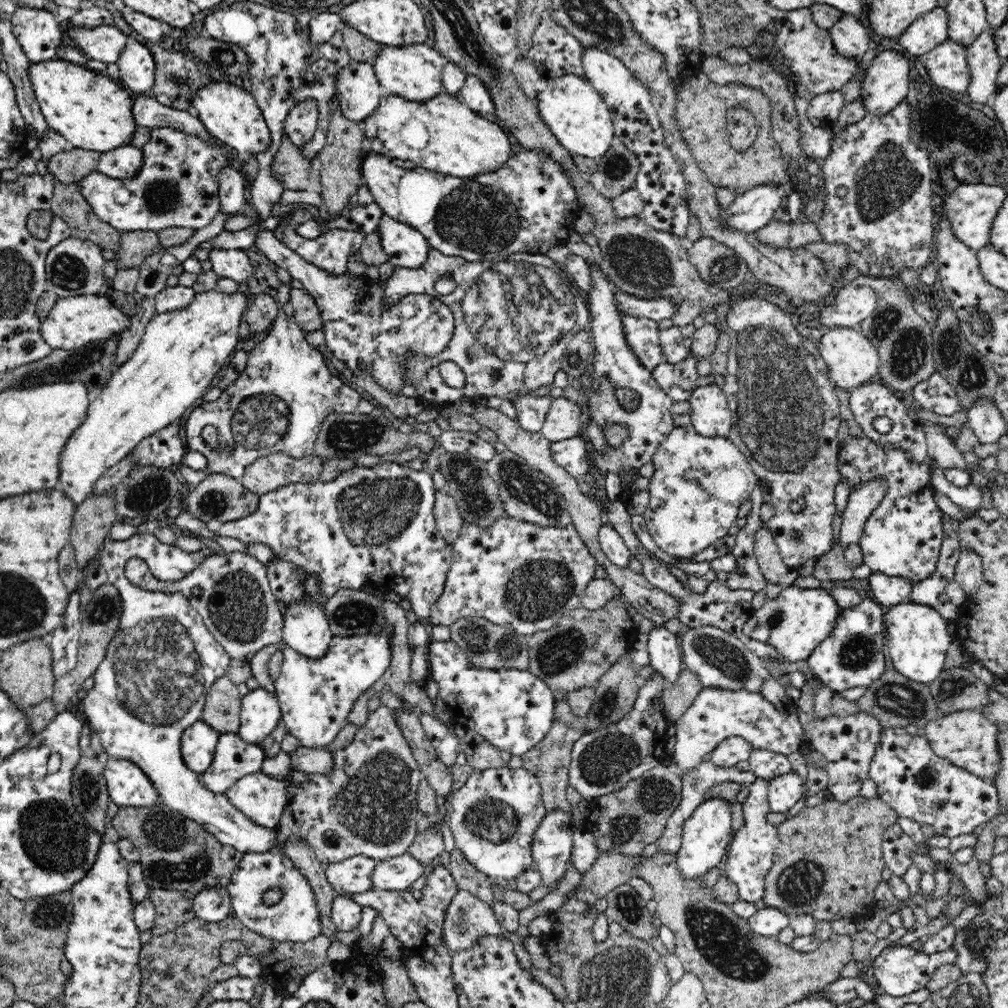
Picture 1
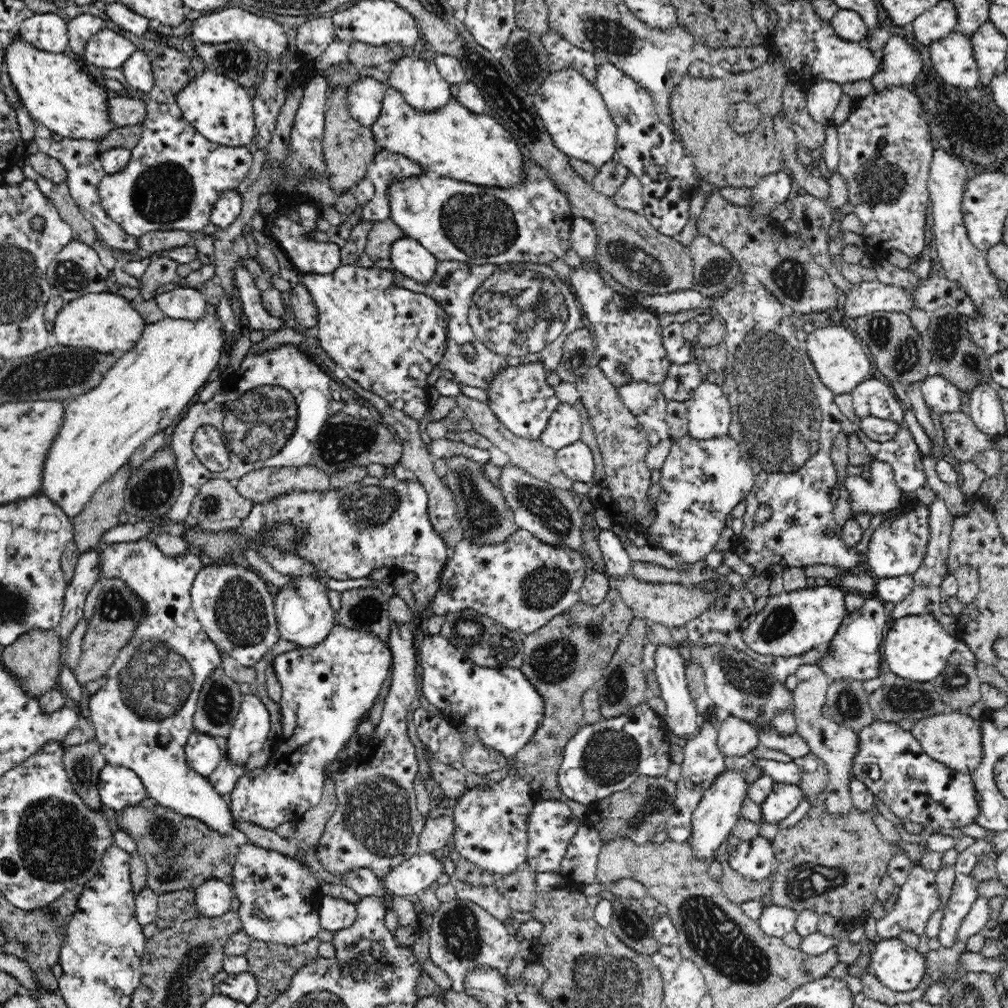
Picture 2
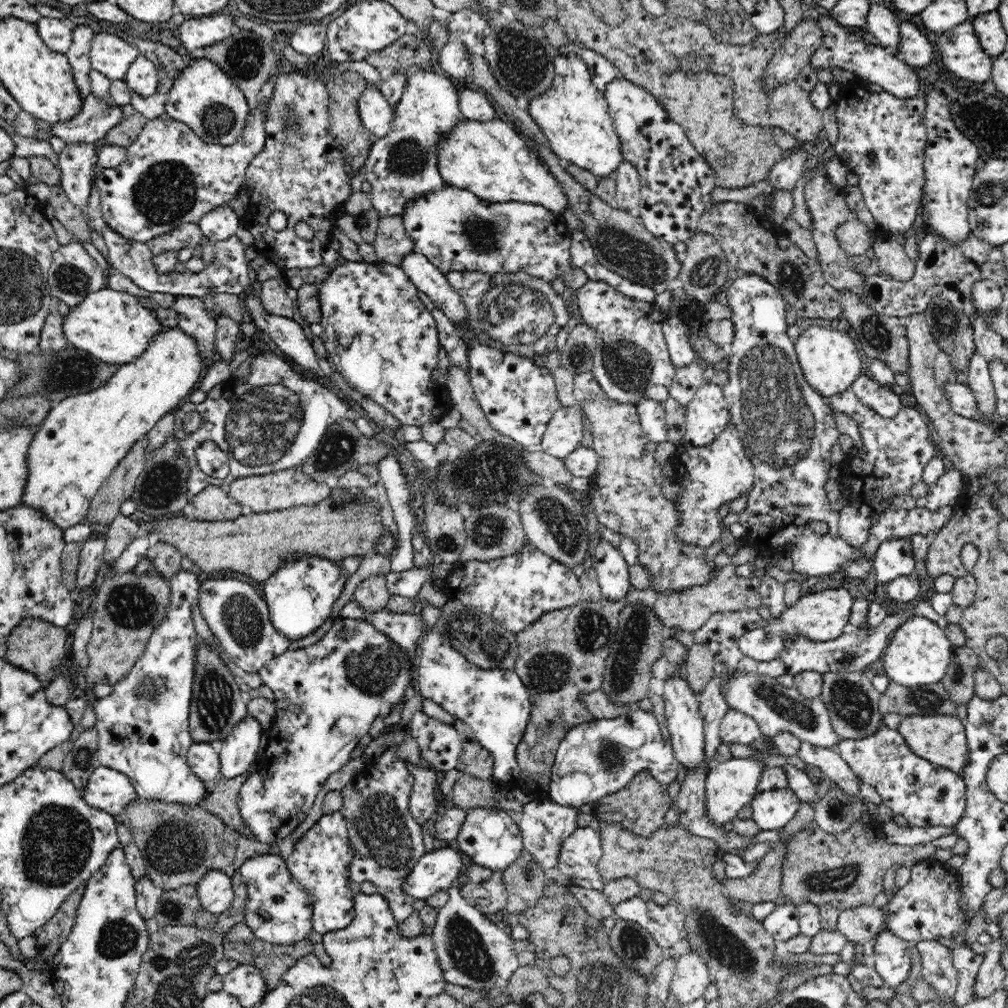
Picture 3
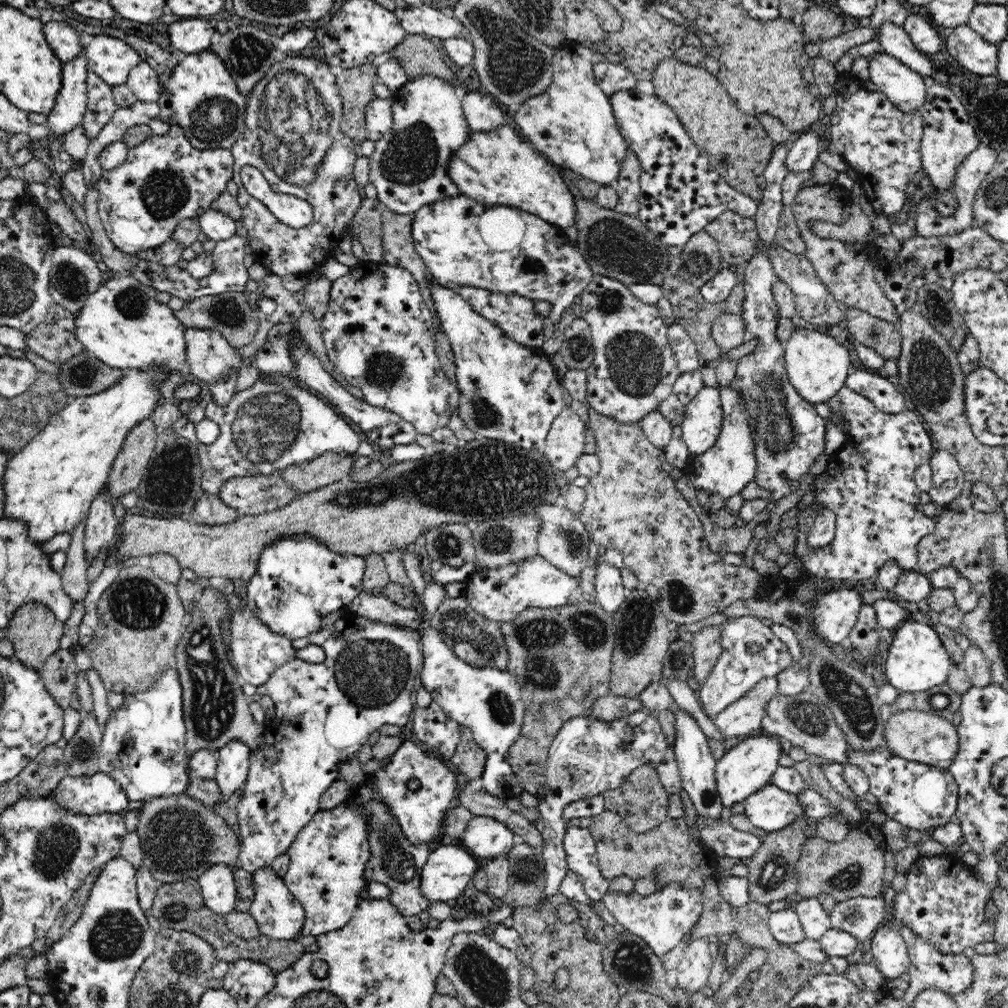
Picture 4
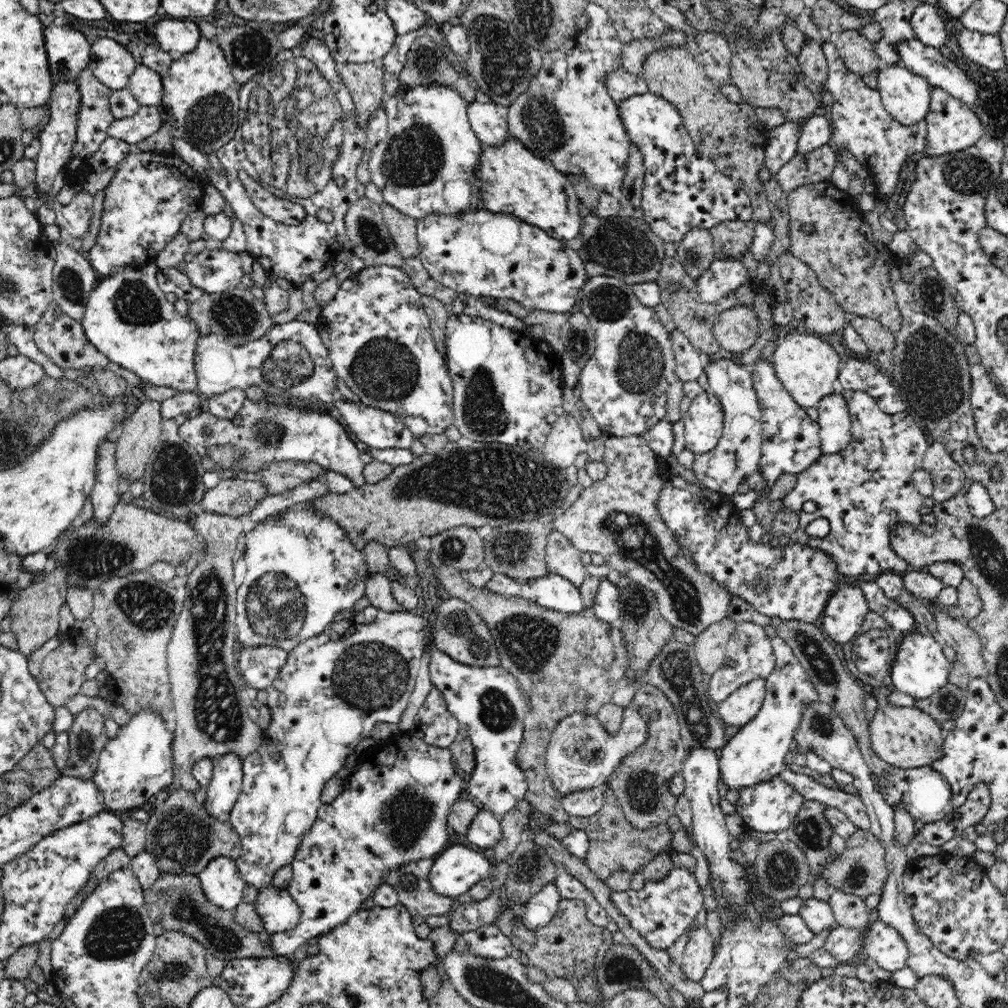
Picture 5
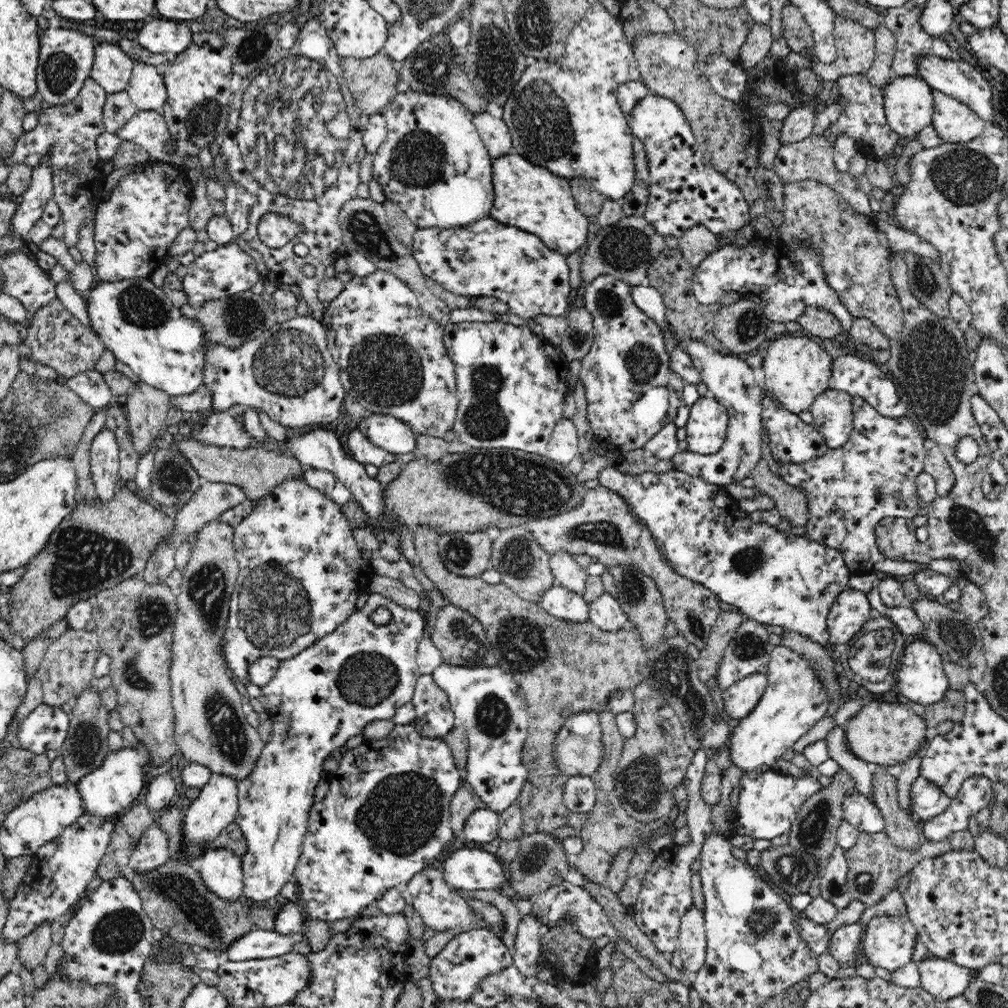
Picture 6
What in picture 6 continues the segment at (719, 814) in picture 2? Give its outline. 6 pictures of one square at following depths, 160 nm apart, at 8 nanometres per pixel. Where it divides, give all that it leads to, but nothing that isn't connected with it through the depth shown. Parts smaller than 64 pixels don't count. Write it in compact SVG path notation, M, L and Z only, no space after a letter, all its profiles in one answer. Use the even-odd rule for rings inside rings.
M782 644L772 649L769 660L767 687L758 704L748 716L731 726L730 758L743 772L764 772L774 769L775 762L792 748L794 742L808 733L808 730L827 716L831 694L814 666L801 654Z

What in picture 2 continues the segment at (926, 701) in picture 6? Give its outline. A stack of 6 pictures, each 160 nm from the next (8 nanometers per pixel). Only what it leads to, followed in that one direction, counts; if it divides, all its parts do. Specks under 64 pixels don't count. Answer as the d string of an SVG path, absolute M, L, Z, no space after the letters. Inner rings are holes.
M932 615L905 616L895 620L886 634L885 658L893 674L912 682L931 682L948 666L948 656L957 650L963 661L975 667L975 656L967 644L951 635Z

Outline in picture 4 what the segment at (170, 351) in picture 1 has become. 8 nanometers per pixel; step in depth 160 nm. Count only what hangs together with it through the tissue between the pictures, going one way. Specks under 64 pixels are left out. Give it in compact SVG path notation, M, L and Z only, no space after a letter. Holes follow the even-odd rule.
M129 369L125 371L122 380L106 392L76 397L66 408L55 413L48 425L34 436L22 452L11 458L4 468L2 518L22 522L26 526L28 539L38 544L44 544L60 533L70 534L78 524L85 521L92 500L107 484L114 460L118 457L128 432L151 417L154 408L164 401L156 391L155 382L168 378L166 369Z

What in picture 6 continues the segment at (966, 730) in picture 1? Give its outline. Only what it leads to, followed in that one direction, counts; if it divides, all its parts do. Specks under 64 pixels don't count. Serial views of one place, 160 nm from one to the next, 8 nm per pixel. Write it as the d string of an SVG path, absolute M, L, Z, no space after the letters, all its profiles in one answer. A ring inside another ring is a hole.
M873 698L848 719L844 726L844 741L848 745L848 752L872 767L886 766L894 769L928 743L926 738L930 732L927 721L914 713L908 705L880 702Z

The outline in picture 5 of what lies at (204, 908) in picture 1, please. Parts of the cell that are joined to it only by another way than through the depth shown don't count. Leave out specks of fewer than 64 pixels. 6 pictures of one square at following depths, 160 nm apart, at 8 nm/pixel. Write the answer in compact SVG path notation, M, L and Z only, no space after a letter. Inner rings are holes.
M220 856L197 875L210 903L224 911L234 912L243 903L246 885L236 861Z

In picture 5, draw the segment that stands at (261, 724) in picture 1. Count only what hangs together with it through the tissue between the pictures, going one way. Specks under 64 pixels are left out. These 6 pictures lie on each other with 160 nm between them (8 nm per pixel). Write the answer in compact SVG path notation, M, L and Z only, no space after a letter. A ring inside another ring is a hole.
M224 755L213 763L213 775L200 805L206 817L228 820L242 792L242 761L236 755Z

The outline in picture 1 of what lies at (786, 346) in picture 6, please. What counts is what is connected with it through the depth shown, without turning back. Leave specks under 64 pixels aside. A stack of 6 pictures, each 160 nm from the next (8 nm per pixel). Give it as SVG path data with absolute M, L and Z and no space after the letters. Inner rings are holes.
M831 327L816 342L819 355L825 362L826 374L834 381L835 387L848 389L858 388L877 379L879 358L876 347L864 337L859 328Z

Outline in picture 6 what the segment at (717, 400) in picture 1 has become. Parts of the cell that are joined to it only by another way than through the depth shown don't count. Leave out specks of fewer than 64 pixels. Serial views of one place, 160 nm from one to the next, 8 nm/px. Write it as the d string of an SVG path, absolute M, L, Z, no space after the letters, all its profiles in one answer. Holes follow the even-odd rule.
M711 395L701 397L686 416L688 449L695 455L720 452L728 434L728 412Z

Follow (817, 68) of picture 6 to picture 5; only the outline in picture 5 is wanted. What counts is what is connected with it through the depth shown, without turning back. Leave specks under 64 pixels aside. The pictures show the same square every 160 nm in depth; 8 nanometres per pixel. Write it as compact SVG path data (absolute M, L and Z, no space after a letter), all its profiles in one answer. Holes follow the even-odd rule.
M848 28L833 37L837 54L850 72L855 72L863 78L875 74L880 56L876 53L876 46L870 43L859 30Z

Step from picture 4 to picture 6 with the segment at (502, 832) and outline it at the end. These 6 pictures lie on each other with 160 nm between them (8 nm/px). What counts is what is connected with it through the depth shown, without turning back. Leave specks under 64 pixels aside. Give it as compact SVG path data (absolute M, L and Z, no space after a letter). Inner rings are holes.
M478 808L468 816L461 837L474 842L492 842L499 833L499 813Z

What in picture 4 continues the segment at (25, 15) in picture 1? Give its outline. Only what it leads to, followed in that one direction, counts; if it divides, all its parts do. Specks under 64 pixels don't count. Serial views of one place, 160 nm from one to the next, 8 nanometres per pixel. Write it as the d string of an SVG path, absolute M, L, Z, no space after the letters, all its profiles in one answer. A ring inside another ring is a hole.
M64 21L43 24L43 34L53 54L62 61L62 64L74 60L85 50L86 38Z

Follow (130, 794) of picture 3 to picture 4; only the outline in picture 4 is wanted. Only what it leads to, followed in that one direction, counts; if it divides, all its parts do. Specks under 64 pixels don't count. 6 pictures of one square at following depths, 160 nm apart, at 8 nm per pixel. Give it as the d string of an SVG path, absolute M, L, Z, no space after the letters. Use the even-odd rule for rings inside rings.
M100 772L79 777L67 774L49 796L66 813L84 816L124 813L129 802L122 787L110 775Z

